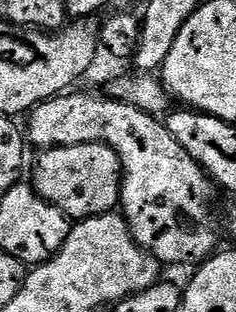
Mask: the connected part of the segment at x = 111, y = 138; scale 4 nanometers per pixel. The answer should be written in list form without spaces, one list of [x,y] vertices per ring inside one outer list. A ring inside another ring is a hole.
[[[70,90],[59,96],[52,96],[50,100],[45,100],[41,104],[36,104],[28,113],[29,132],[27,128],[27,140],[30,145],[33,144],[37,150],[46,148],[58,148],[59,146],[79,146],[80,144],[106,144],[111,146],[111,150],[115,150],[115,154],[119,154],[119,162],[121,163],[121,203],[119,205],[120,215],[124,216],[125,222],[129,227],[129,233],[132,234],[134,242],[145,251],[149,252],[162,265],[168,264],[189,264],[192,260],[196,262],[204,261],[206,258],[214,255],[217,244],[217,228],[213,225],[213,192],[215,193],[215,185],[209,179],[202,168],[200,168],[191,158],[191,154],[187,154],[187,150],[183,150],[183,146],[179,146],[179,142],[175,142],[175,138],[171,138],[171,134],[167,130],[167,126],[154,113],[144,112],[135,106],[125,104],[122,100],[115,100],[108,95],[92,96],[89,92],[77,92],[78,90]]]

